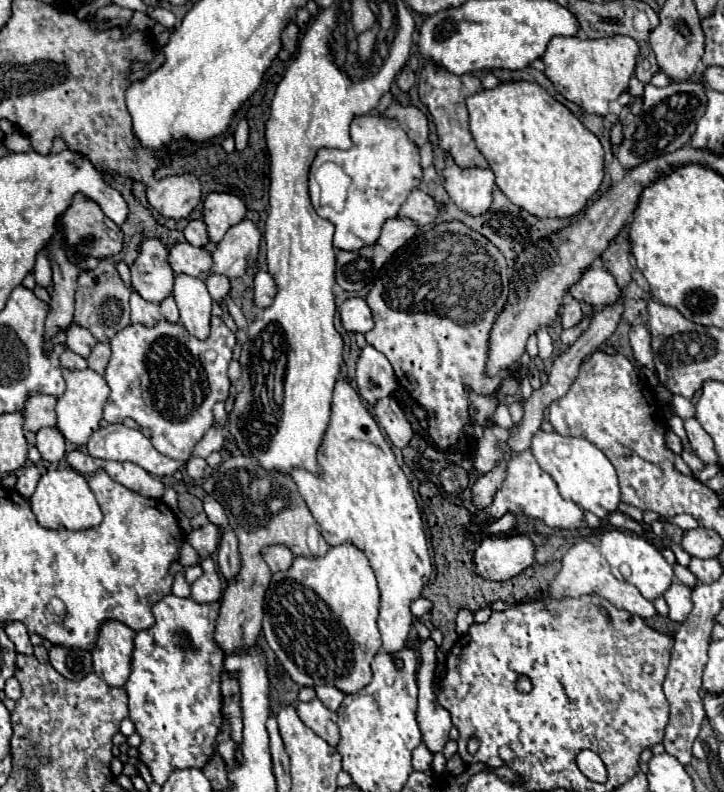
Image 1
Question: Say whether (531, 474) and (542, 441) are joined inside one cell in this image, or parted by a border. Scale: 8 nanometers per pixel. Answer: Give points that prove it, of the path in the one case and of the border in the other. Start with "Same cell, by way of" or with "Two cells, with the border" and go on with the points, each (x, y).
Two cells, with the border (531, 449), (541, 470), (550, 474), (557, 483), (561, 496), (565, 500), (574, 502), (577, 506), (583, 508), (584, 511)

